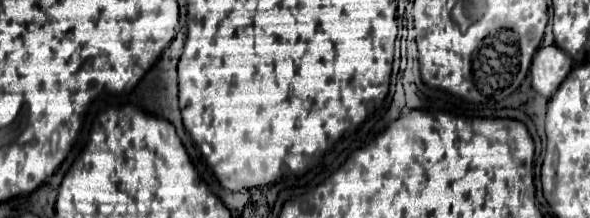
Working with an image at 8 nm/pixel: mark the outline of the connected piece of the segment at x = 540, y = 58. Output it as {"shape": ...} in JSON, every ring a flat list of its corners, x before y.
{"shape":[[557,45,541,47,531,63,531,87,543,97,551,97,571,67,573,59]]}

